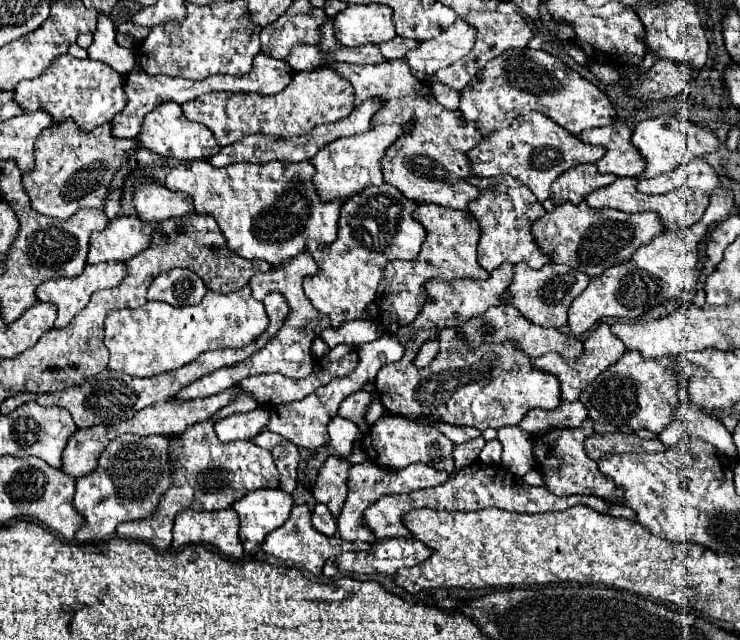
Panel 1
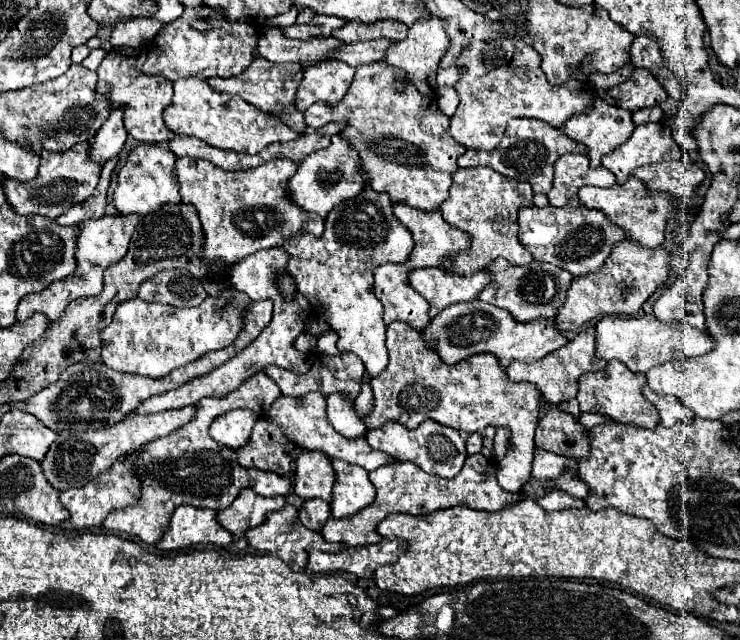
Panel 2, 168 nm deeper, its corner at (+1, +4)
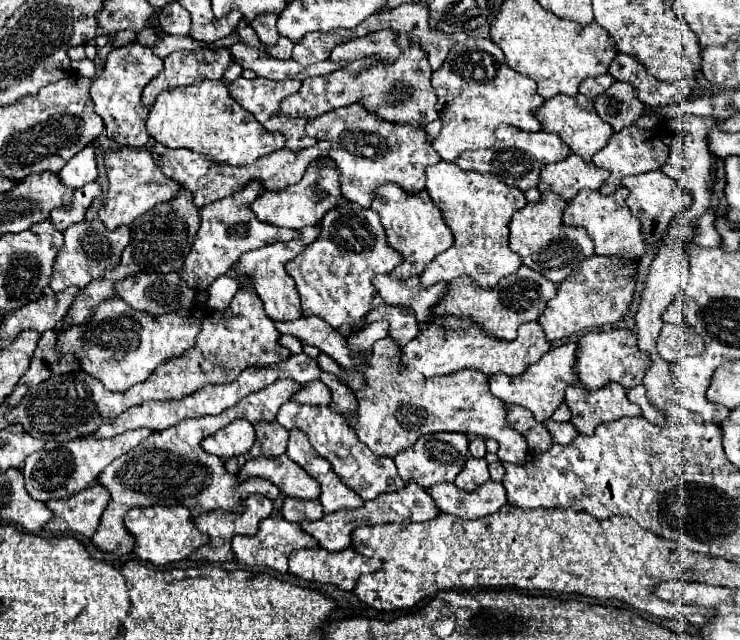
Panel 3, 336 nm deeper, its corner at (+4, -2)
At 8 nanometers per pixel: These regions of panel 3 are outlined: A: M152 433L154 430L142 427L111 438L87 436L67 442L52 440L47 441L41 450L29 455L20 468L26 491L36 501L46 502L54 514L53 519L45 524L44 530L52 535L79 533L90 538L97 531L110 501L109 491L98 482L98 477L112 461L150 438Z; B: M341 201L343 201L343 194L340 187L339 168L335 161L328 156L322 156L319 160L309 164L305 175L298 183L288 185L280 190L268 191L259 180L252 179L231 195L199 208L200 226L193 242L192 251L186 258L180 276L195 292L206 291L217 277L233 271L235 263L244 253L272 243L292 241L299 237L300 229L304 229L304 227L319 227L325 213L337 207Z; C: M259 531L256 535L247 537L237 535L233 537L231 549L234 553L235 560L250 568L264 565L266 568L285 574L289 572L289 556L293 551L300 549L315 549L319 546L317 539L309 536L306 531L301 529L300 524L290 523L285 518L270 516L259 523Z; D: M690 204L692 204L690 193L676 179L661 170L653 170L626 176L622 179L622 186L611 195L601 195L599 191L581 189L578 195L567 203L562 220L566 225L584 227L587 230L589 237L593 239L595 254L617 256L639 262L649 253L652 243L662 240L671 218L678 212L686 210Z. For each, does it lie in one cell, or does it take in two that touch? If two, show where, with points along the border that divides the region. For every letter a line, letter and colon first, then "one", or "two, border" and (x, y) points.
A: two, border (97, 482), (66, 498), (50, 498), (46, 502)
B: two, border (265, 189), (251, 204), (252, 212), (265, 222), (299, 230)
C: one
D: two, border (622, 186), (629, 192), (625, 200), (626, 205), (640, 222), (644, 239), (650, 245)

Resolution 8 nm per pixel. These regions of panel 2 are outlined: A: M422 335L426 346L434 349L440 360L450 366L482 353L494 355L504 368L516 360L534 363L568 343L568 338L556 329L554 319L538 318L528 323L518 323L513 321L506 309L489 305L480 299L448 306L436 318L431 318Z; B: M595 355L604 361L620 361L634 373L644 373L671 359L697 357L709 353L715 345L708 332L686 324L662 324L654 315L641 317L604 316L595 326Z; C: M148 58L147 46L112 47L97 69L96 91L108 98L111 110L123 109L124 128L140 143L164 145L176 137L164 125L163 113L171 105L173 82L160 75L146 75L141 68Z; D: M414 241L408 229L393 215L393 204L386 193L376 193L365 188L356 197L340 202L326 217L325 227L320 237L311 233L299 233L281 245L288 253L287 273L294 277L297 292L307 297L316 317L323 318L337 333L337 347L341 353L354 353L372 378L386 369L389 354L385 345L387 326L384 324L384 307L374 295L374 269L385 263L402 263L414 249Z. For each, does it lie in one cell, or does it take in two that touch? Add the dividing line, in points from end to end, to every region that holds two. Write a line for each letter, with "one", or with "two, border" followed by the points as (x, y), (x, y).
A: one
B: one
C: one
D: one

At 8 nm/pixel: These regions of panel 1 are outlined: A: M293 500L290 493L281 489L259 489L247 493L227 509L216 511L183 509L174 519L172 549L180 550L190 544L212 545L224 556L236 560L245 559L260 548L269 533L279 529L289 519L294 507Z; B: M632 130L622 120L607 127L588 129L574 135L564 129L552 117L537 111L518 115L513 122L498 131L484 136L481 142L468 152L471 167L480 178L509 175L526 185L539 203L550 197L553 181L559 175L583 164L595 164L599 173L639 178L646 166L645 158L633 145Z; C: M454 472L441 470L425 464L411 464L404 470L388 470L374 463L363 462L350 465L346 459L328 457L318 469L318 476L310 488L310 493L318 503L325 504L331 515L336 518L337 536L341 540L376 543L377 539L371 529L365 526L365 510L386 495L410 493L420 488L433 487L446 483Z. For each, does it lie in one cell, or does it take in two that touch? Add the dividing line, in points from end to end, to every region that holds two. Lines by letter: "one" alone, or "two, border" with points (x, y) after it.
A: two, border (232, 506), (237, 516), (238, 539), (247, 555)
B: two, border (577, 136), (585, 142), (598, 144), (605, 151), (594, 163)
C: two, border (351, 465), (348, 470), (347, 493), (337, 518)

